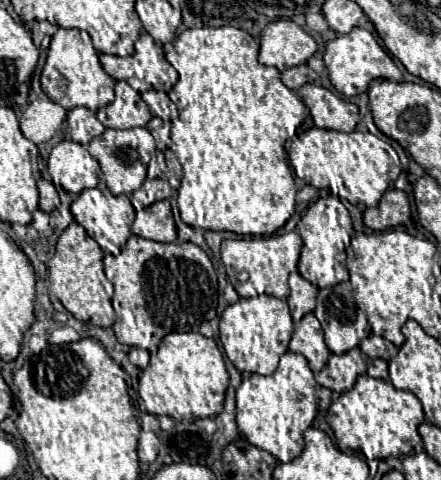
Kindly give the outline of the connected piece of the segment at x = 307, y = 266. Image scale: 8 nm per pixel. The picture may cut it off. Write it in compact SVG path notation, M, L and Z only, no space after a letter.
M338 196L319 197L317 201L313 201L307 213L297 223L295 231L303 237L303 249L297 269L309 283L323 289L323 287L333 287L341 281L349 281L345 246L350 245L354 230L350 213Z

